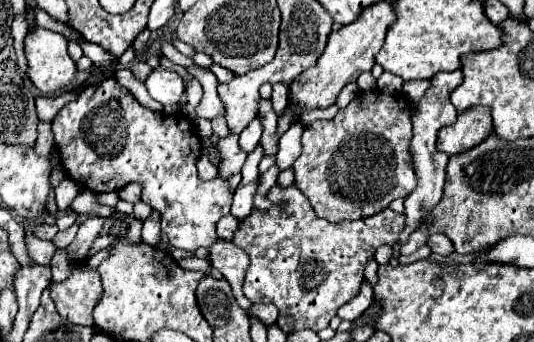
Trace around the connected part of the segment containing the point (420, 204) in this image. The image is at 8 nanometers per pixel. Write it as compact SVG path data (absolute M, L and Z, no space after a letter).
M450 71L450 73L436 73L432 77L432 85L426 91L426 95L416 103L414 113L412 113L412 123L414 123L414 137L410 143L412 149L412 159L414 159L414 171L418 177L418 185L416 189L406 197L404 207L406 207L406 227L400 235L400 243L404 243L408 239L408 235L412 231L416 231L416 227L420 227L420 223L424 223L424 219L432 213L432 207L436 207L436 203L440 203L442 193L444 193L444 179L446 179L446 167L448 167L448 157L440 151L436 151L436 133L440 131L442 125L452 125L456 121L458 111L455 108L448 108L450 101L450 93L462 83L462 71Z

